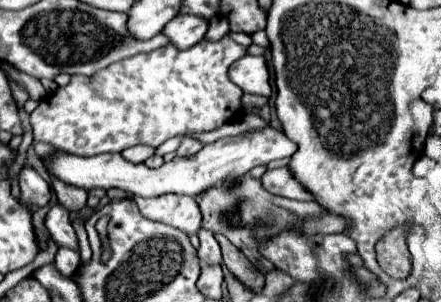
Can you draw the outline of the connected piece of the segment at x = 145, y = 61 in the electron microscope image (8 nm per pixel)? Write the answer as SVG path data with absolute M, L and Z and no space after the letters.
M223 36L217 42L201 40L187 50L165 46L149 54L137 54L133 58L115 62L105 70L99 70L91 78L73 76L67 86L59 88L55 94L45 96L31 112L29 122L33 128L33 138L35 142L47 142L67 154L95 156L103 152L123 152L125 148L137 144L157 148L177 134L215 130L233 120L237 116L237 106L241 106L243 92L229 80L227 70L235 60L243 58L245 54L247 52L241 44L237 44L229 36Z

